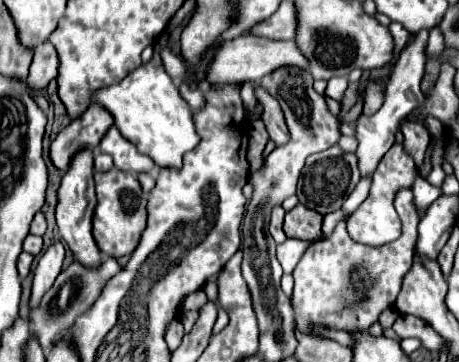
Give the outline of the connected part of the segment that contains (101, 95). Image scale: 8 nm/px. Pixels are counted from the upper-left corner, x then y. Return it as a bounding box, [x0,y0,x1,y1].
[93,34,199,170]

